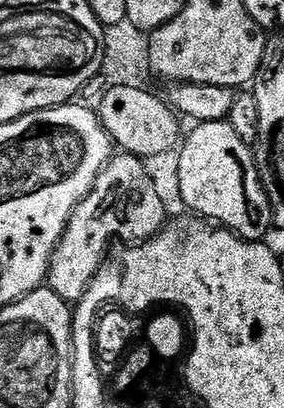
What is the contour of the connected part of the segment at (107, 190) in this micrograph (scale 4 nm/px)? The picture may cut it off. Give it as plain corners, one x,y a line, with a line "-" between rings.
115,153
96,176
92,192
72,212
50,258
49,272
53,289
66,302
77,304
86,294
94,273
108,257
113,238
123,238
126,244
138,244
154,237
166,225
166,206
158,199
158,190
146,166
147,163
134,154

